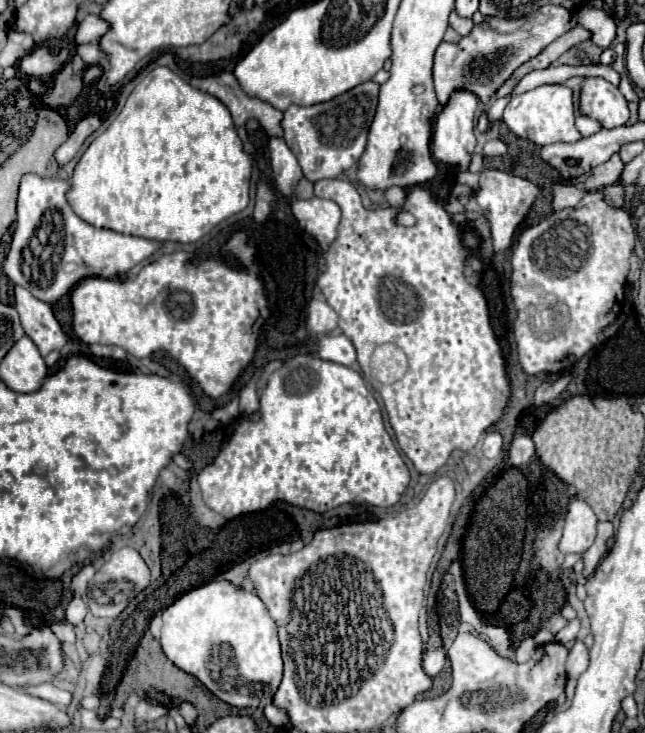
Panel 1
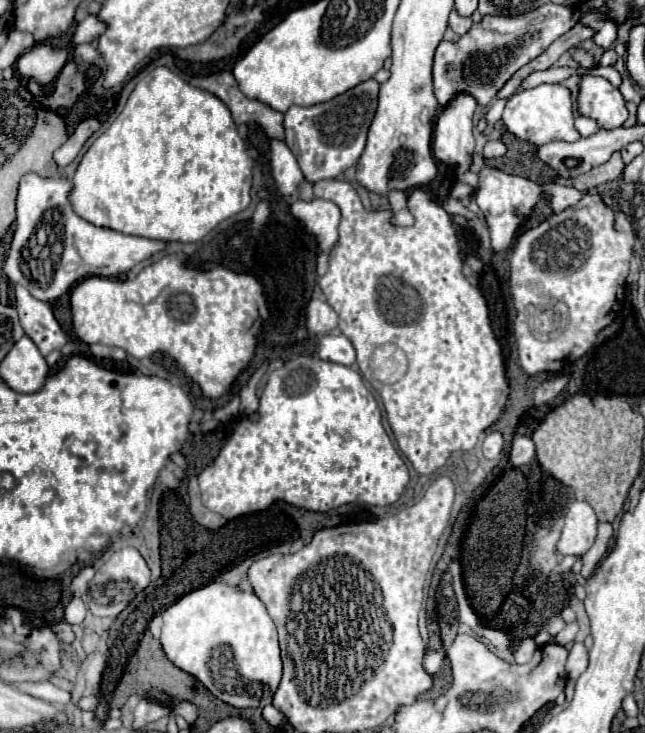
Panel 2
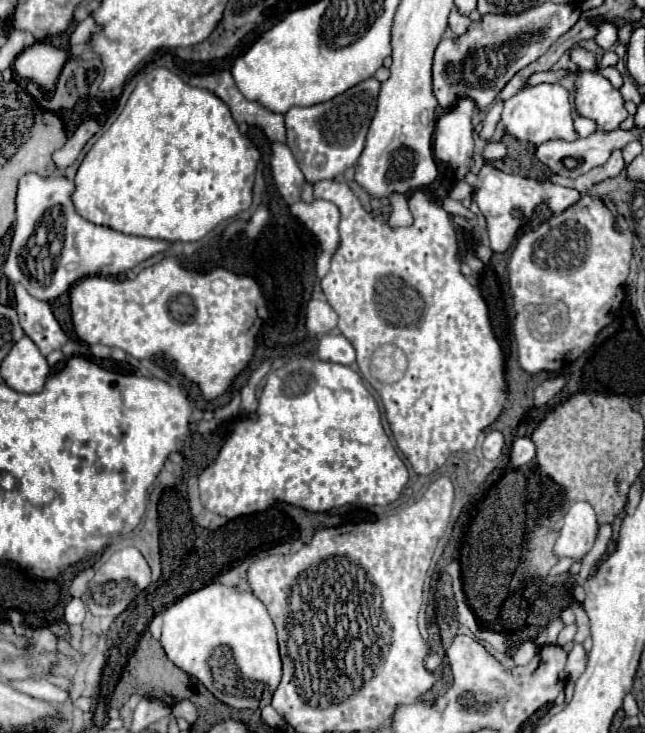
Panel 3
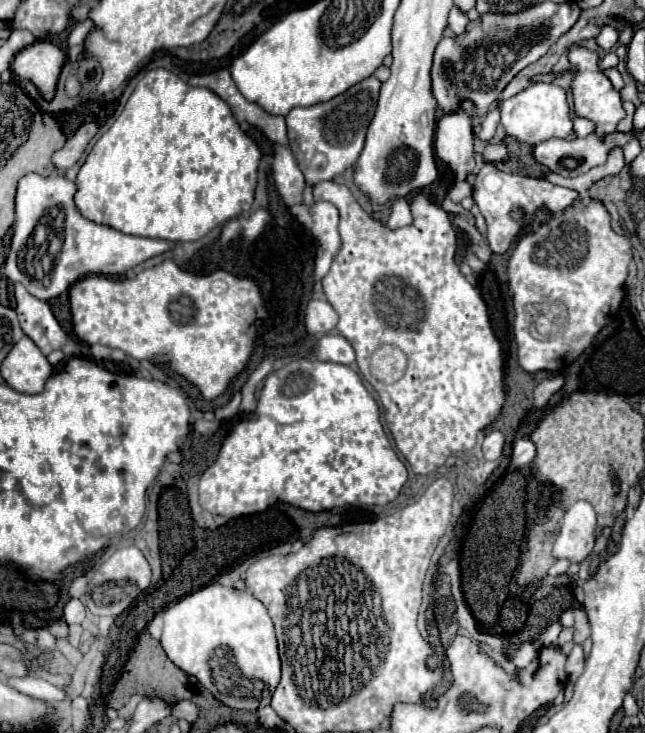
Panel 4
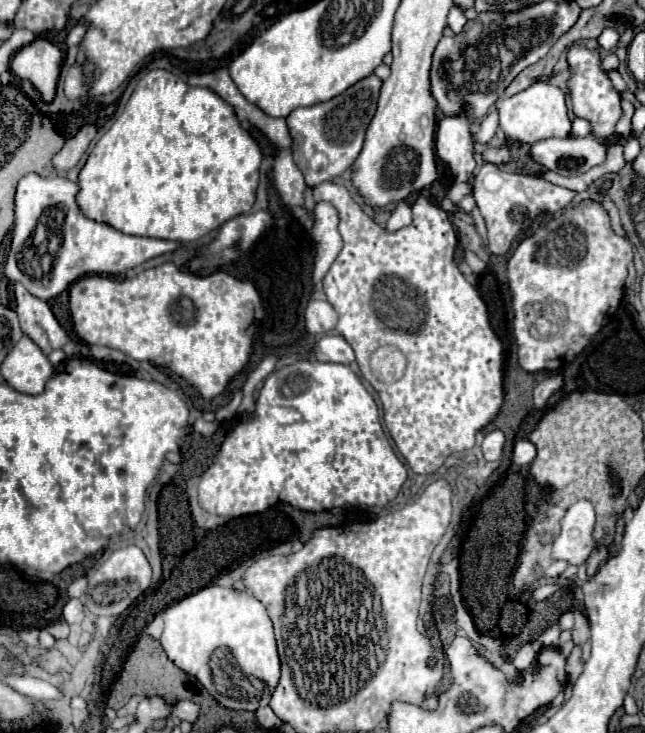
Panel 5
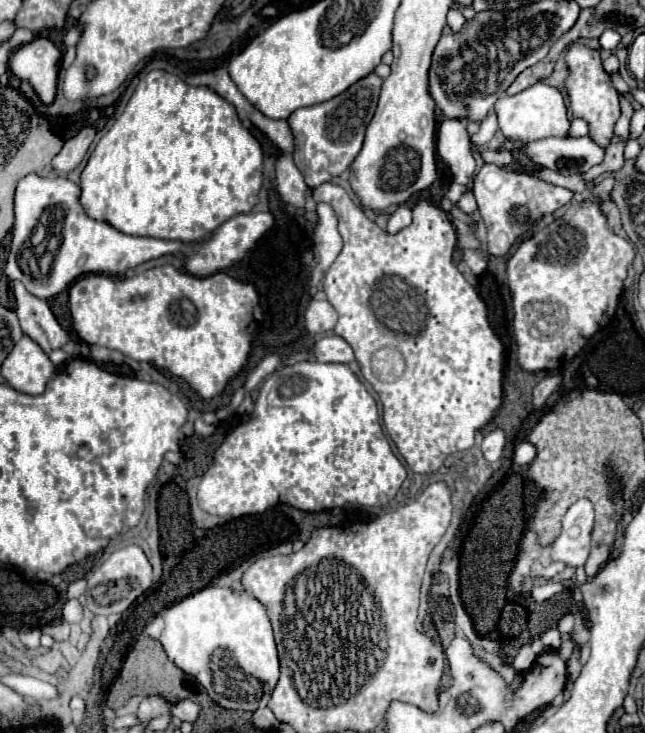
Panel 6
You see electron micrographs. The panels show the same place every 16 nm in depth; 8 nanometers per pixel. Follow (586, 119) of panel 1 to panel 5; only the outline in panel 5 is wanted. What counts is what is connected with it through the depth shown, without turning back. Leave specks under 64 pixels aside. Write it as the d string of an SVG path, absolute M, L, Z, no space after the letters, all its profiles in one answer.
M574 118L572 120L572 134L574 136L588 136L588 132L592 132L592 124L584 118Z

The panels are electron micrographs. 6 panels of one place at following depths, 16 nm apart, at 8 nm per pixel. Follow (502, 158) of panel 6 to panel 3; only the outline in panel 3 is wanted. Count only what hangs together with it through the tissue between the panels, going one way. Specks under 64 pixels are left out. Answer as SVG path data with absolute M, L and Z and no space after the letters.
M486 142L484 146L484 154L482 154L486 160L496 160L496 158L504 158L506 156L506 146L502 142Z

